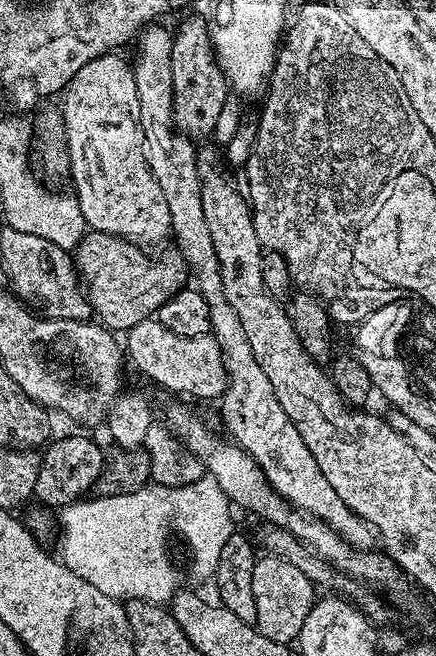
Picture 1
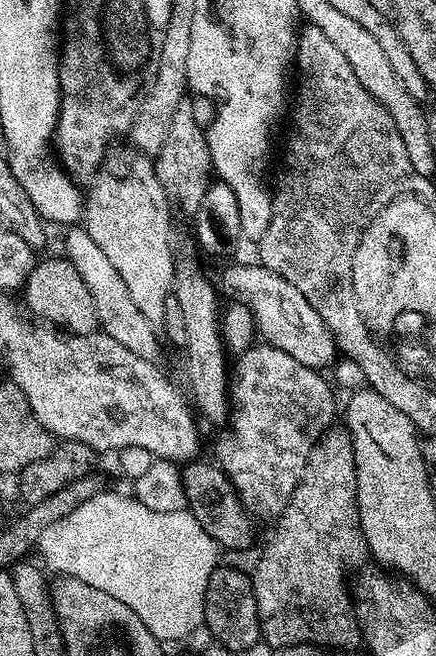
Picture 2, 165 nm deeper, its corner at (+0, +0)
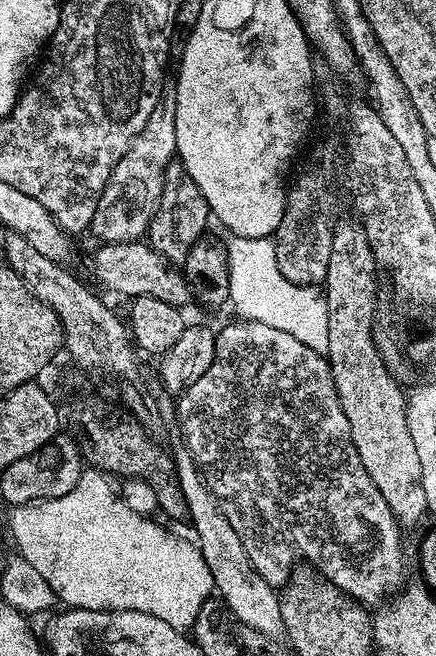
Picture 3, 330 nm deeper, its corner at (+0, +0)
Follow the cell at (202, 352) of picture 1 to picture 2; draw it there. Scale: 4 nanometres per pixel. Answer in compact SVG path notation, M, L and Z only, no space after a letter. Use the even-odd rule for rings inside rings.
M72 226L65 232L68 233L64 236L63 255L74 266L74 270L78 270L82 282L86 282L86 290L90 292L90 298L94 300L94 310L98 314L99 331L106 333L110 338L114 338L114 342L122 342L122 346L126 346L126 350L130 350L130 354L138 354L138 358L155 361L157 359L156 355L160 352L161 337L158 332L158 337L156 337L156 332L152 329L155 327L149 320L142 318L142 312L138 310L138 306L134 306L130 294L126 291L126 282L122 282L122 277L118 275L118 270L114 270L110 258L106 258L106 254L102 254L102 250L95 244L94 238L90 238L90 234L84 227Z

